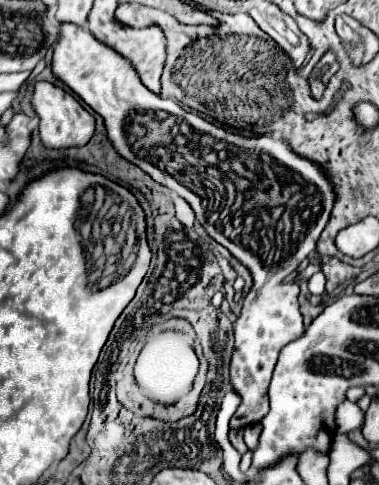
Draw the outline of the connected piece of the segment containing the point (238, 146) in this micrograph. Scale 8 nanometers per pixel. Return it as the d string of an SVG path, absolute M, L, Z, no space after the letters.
M74 24L60 26L60 42L54 48L52 70L68 88L72 88L94 112L98 112L104 118L104 124L108 126L106 132L114 150L118 150L122 158L134 162L134 166L150 174L154 182L182 196L192 206L196 220L204 226L208 236L222 244L240 264L244 264L250 270L252 288L244 298L242 312L234 324L230 384L232 390L242 398L242 402L236 414L232 416L230 426L244 428L260 422L268 414L268 386L278 354L288 342L304 334L302 314L296 302L298 288L282 286L282 282L290 272L298 268L298 264L304 258L308 258L316 250L316 242L322 230L326 228L326 222L330 220L336 202L334 186L328 182L330 176L316 162L310 162L300 154L294 154L294 150L290 150L290 146L286 146L286 142L282 140L276 140L266 134L252 138L232 134L220 126L214 126L212 122L206 122L202 116L194 112L186 112L174 100L162 100L158 94L142 86L138 72L134 70L134 66L130 66L126 58L122 58L116 50L108 48L106 44L98 42L88 30L78 28Z

